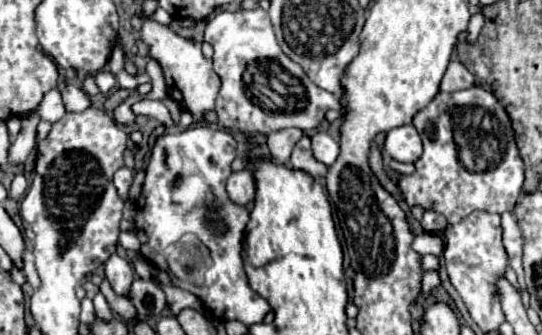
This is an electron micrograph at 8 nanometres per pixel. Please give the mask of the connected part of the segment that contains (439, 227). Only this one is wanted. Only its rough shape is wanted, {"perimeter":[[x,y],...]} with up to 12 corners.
{"perimeter":[[425,211],[421,220],[424,231],[439,233],[446,229],[446,218]]}

